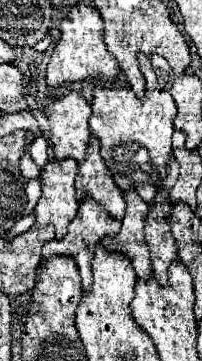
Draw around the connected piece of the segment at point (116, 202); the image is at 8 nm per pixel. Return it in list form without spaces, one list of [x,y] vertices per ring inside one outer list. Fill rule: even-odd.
[[[92,137],[90,141],[84,163],[78,165],[76,193],[80,195],[80,199],[88,193],[110,213],[110,217],[118,221],[124,219],[124,211],[126,211],[124,195],[116,187],[104,159],[100,157],[100,141],[96,137]]]

